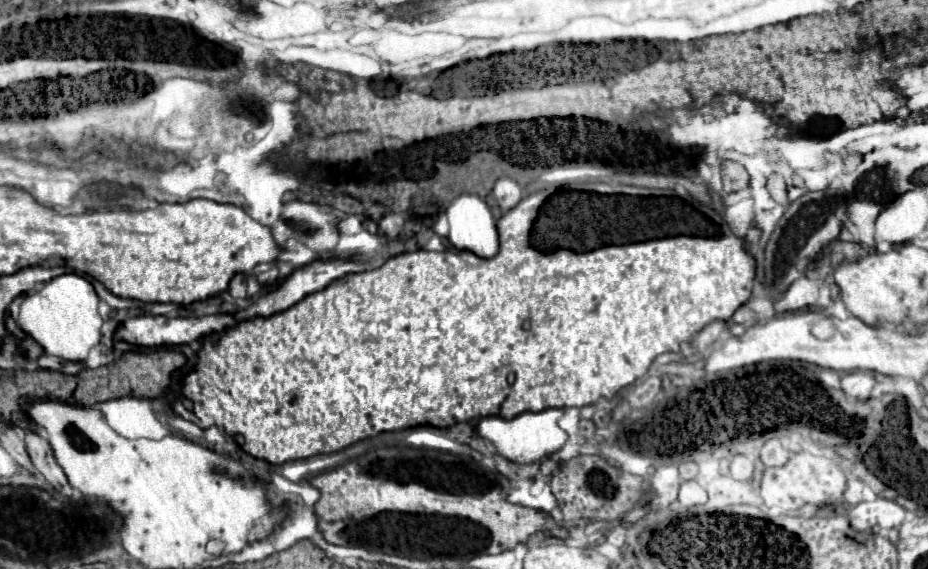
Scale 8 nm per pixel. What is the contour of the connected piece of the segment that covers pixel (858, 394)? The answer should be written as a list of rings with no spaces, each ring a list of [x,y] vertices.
[[[850,372],[842,376],[842,390],[854,400],[868,400],[872,396],[876,378],[870,372]]]

